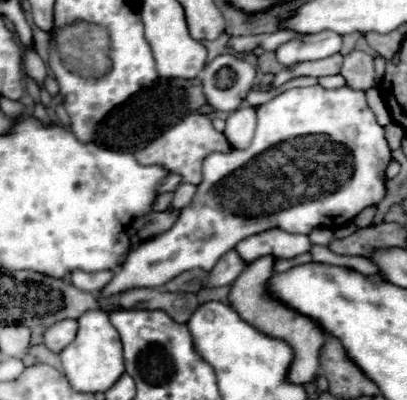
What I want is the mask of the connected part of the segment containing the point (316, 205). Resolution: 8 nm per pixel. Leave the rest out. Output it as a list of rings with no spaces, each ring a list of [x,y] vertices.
[[[321,85],[285,91],[257,107],[257,129],[251,147],[231,149],[229,153],[211,153],[205,159],[203,181],[197,187],[191,205],[181,211],[169,231],[147,239],[133,249],[99,297],[123,293],[133,287],[161,287],[191,269],[211,271],[217,259],[231,251],[241,239],[273,227],[293,233],[309,233],[315,227],[343,227],[361,209],[377,205],[383,199],[385,167],[389,161],[391,151],[383,127],[367,107],[363,91],[347,87],[325,89]]]

